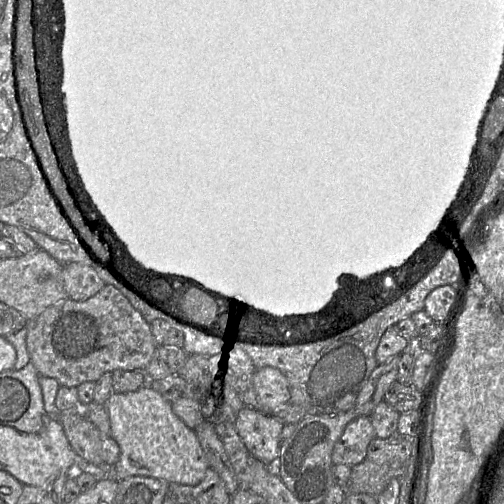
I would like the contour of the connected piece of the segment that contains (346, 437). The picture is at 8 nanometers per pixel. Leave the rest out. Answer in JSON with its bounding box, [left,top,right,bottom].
[332,416,376,467]

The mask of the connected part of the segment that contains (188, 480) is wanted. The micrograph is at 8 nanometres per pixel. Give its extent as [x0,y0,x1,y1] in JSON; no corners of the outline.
[105,378,210,486]

